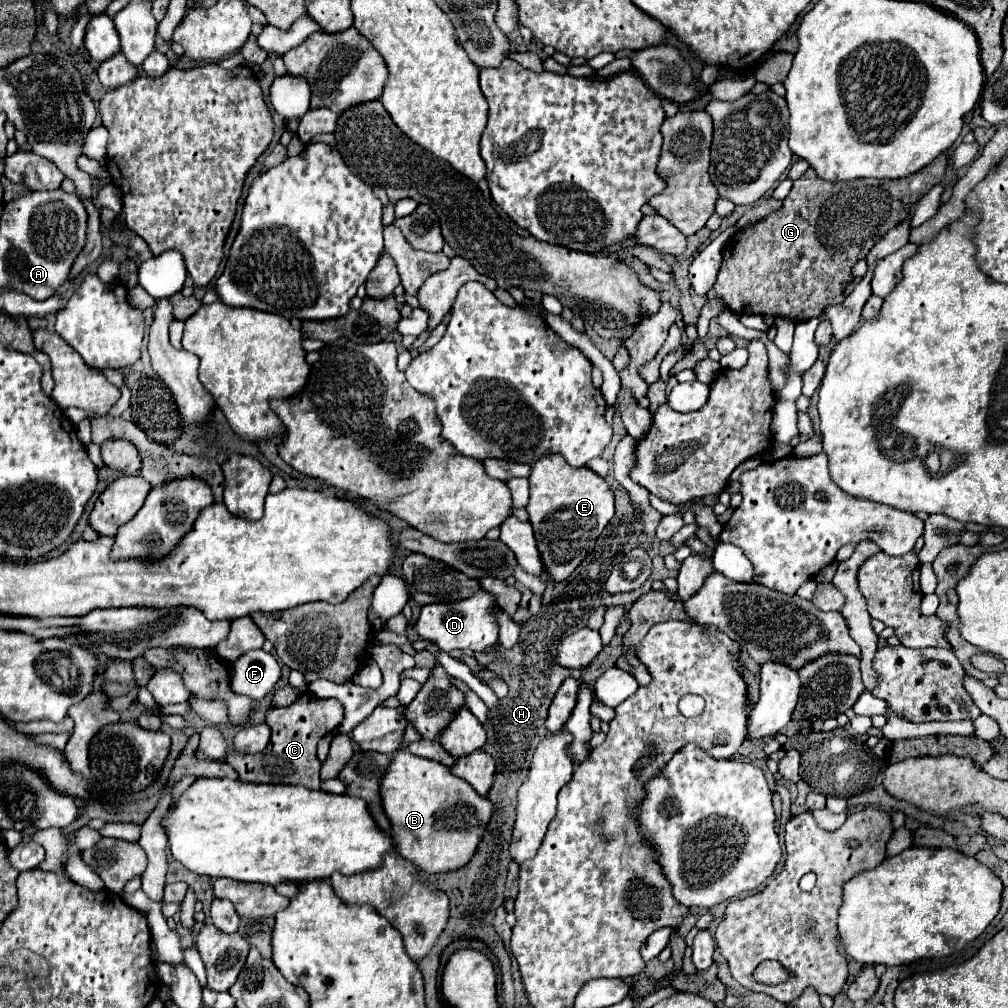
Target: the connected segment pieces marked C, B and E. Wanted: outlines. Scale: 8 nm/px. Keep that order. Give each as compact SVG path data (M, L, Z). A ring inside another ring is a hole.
M305 692L287 708L269 708L267 726L271 728L271 742L263 752L239 754L231 750L225 760L239 772L243 782L267 782L267 784L301 784L317 790L321 762L317 758L317 742L333 732L343 722L343 706L335 698L321 700L311 692Z
M407 750L393 754L381 778L381 804L391 822L395 852L431 874L465 866L477 850L481 832L493 814L493 804L473 792L465 780L453 776L447 766L419 758Z
M545 456L531 466L529 522L535 530L537 548L551 582L561 582L587 558L595 540L613 518L613 492L607 482L589 468L571 468L563 456Z

